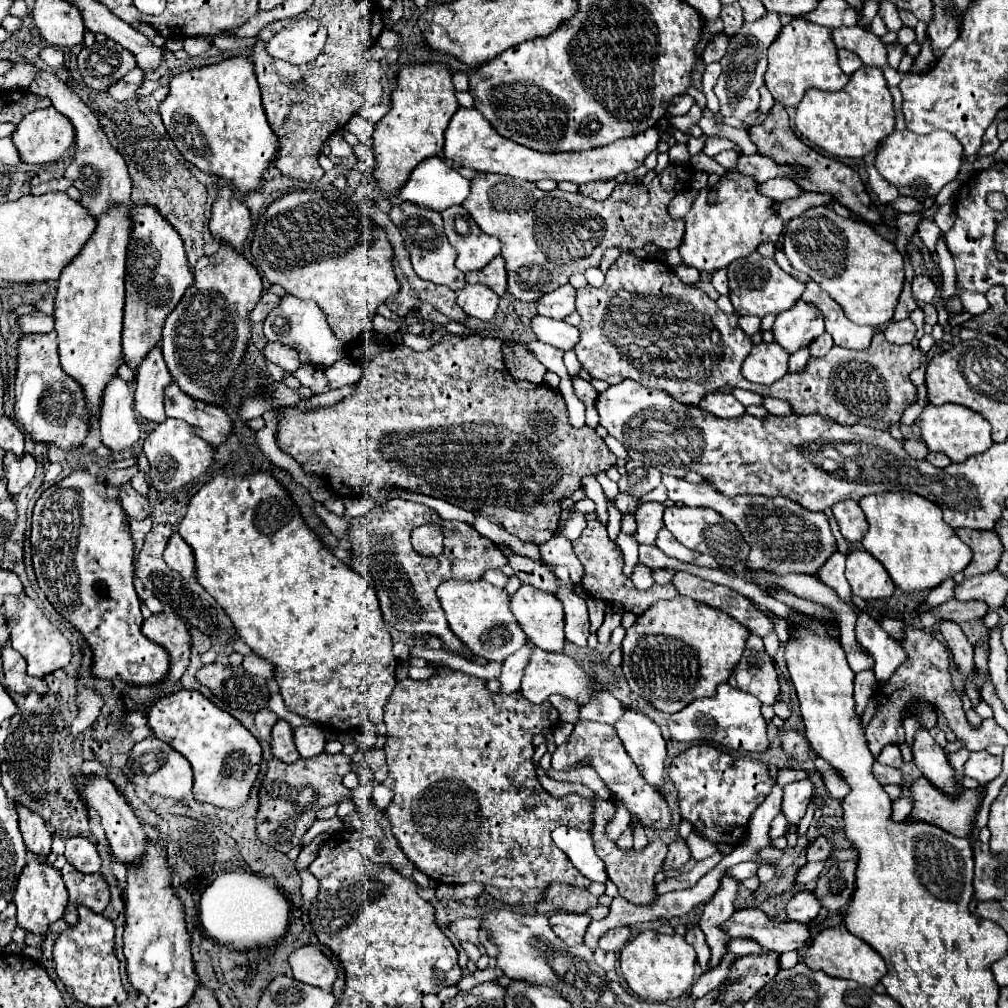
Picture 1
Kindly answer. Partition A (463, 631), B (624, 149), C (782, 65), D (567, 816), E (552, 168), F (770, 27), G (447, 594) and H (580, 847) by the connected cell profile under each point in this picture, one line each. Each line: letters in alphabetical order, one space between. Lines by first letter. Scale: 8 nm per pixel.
A G
B E
C
D
F
H

